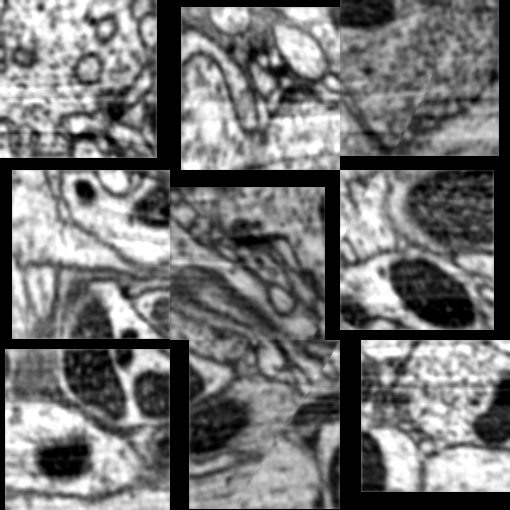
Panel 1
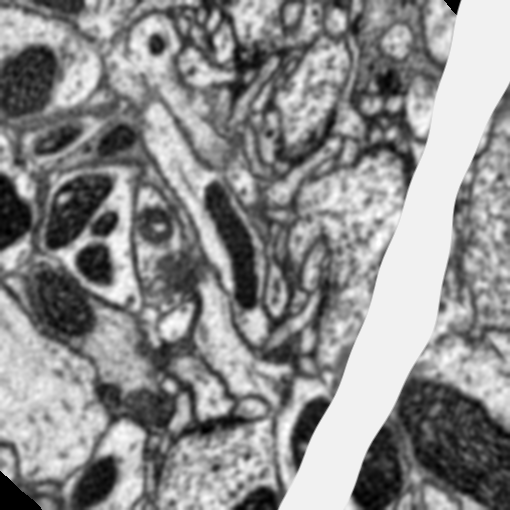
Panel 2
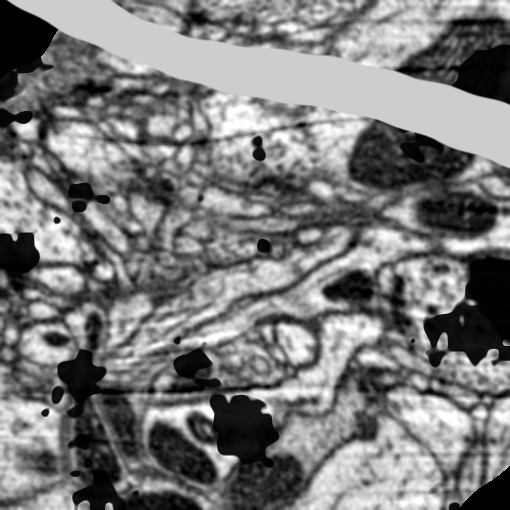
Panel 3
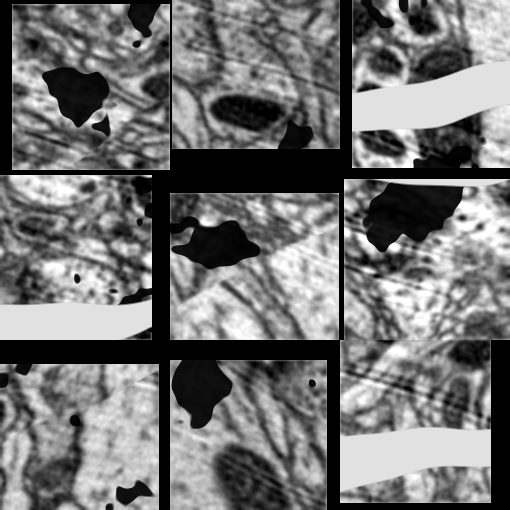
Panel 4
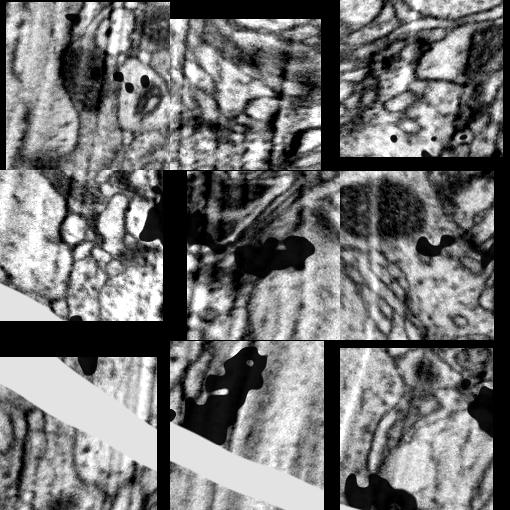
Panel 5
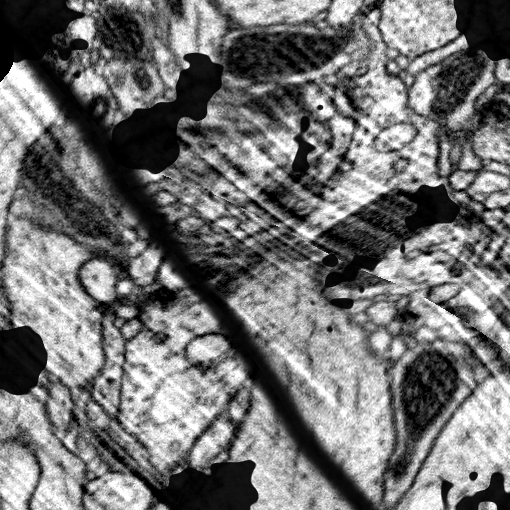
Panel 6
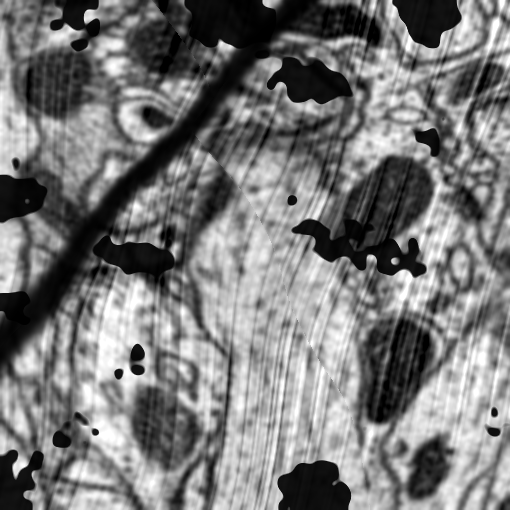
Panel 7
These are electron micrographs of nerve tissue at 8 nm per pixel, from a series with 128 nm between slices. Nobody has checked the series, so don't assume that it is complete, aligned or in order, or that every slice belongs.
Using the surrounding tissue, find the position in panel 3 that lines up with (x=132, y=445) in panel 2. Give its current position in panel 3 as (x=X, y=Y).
(x=416, y=407)

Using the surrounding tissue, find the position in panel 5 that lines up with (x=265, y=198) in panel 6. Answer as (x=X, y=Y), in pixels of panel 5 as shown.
(x=278, y=158)

